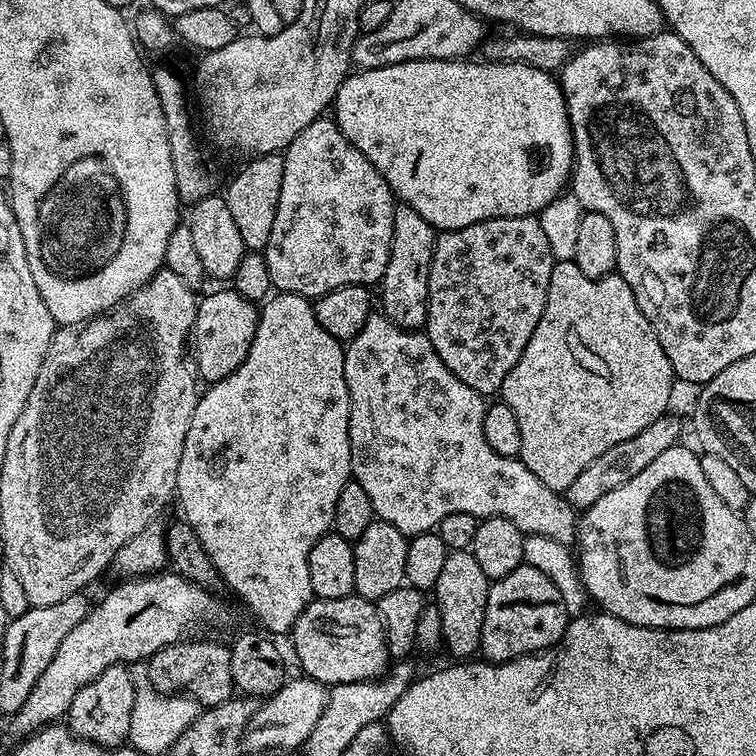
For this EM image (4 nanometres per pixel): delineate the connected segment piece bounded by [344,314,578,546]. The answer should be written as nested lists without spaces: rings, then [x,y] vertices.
[[[383,314],[368,316],[366,326],[362,326],[362,330],[358,330],[354,339],[347,341],[344,350],[344,369],[346,370],[346,382],[350,394],[352,479],[358,482],[358,486],[362,486],[362,490],[366,490],[366,495],[370,497],[370,506],[374,506],[379,519],[390,522],[390,526],[394,526],[399,532],[411,538],[423,532],[439,529],[442,518],[446,518],[446,514],[470,514],[477,518],[501,516],[510,522],[514,522],[514,526],[518,526],[518,530],[527,535],[549,536],[554,542],[569,546],[577,543],[577,509],[573,508],[561,493],[550,490],[550,486],[546,486],[546,482],[542,482],[535,474],[530,474],[530,470],[517,457],[494,454],[494,450],[490,450],[490,446],[486,442],[486,434],[482,434],[482,418],[486,407],[485,397],[481,396],[479,392],[470,390],[470,386],[466,386],[466,382],[462,382],[450,371],[446,362],[442,362],[442,358],[438,358],[430,338],[423,331],[400,328],[394,322],[390,322],[388,317]]]

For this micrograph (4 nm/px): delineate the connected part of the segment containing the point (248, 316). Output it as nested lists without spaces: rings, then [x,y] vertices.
[[[220,286],[209,296],[201,295],[196,305],[196,321],[192,327],[196,371],[205,385],[217,384],[222,378],[234,374],[246,354],[250,354],[250,342],[258,330],[260,313],[253,301],[242,298],[231,286]]]

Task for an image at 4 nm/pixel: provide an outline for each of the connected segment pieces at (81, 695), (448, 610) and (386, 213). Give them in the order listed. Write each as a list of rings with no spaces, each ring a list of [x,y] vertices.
[[[123,664],[110,666],[90,686],[82,686],[66,717],[66,726],[74,735],[103,748],[119,748],[130,734],[130,710],[134,710],[136,687],[131,671]]]
[[[449,551],[446,562],[442,565],[442,575],[434,589],[434,602],[440,607],[442,614],[447,651],[452,651],[456,658],[472,658],[479,653],[489,583],[488,576],[482,574],[482,566],[474,562],[471,551]]]
[[[335,119],[310,122],[283,153],[282,194],[278,194],[278,214],[270,230],[270,242],[264,247],[270,282],[276,292],[289,292],[315,298],[330,294],[342,286],[379,285],[386,274],[394,234],[394,210],[397,205],[386,178],[348,141]]]

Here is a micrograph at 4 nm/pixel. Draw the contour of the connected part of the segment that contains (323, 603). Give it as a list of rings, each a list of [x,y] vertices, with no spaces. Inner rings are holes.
[[[358,595],[333,600],[313,598],[302,610],[290,633],[296,660],[305,677],[319,684],[349,684],[374,680],[385,675],[390,664],[384,623],[380,621],[375,603]]]

